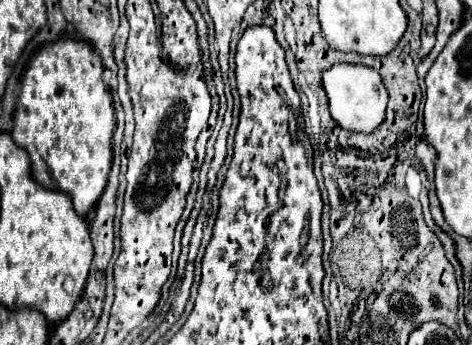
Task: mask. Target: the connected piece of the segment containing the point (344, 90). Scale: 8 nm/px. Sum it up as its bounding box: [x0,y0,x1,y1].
[321,63,387,133]

